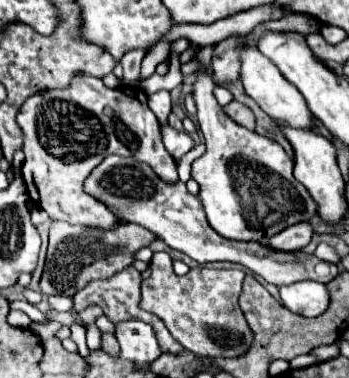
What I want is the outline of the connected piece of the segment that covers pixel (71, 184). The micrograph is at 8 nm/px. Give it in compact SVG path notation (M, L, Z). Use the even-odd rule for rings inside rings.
M76 75L68 89L52 89L52 91L40 91L28 97L18 113L18 125L24 131L24 155L26 161L22 165L22 175L28 187L30 199L40 205L52 219L66 221L70 225L84 225L84 227L96 227L96 229L114 229L122 221L114 217L114 213L104 205L98 203L92 195L84 191L84 181L88 179L90 171L102 163L108 155L122 155L132 157L142 163L148 163L152 171L166 183L176 183L176 161L166 151L162 143L162 131L160 121L148 107L146 93L140 87L118 87L108 89L104 83L90 75Z

